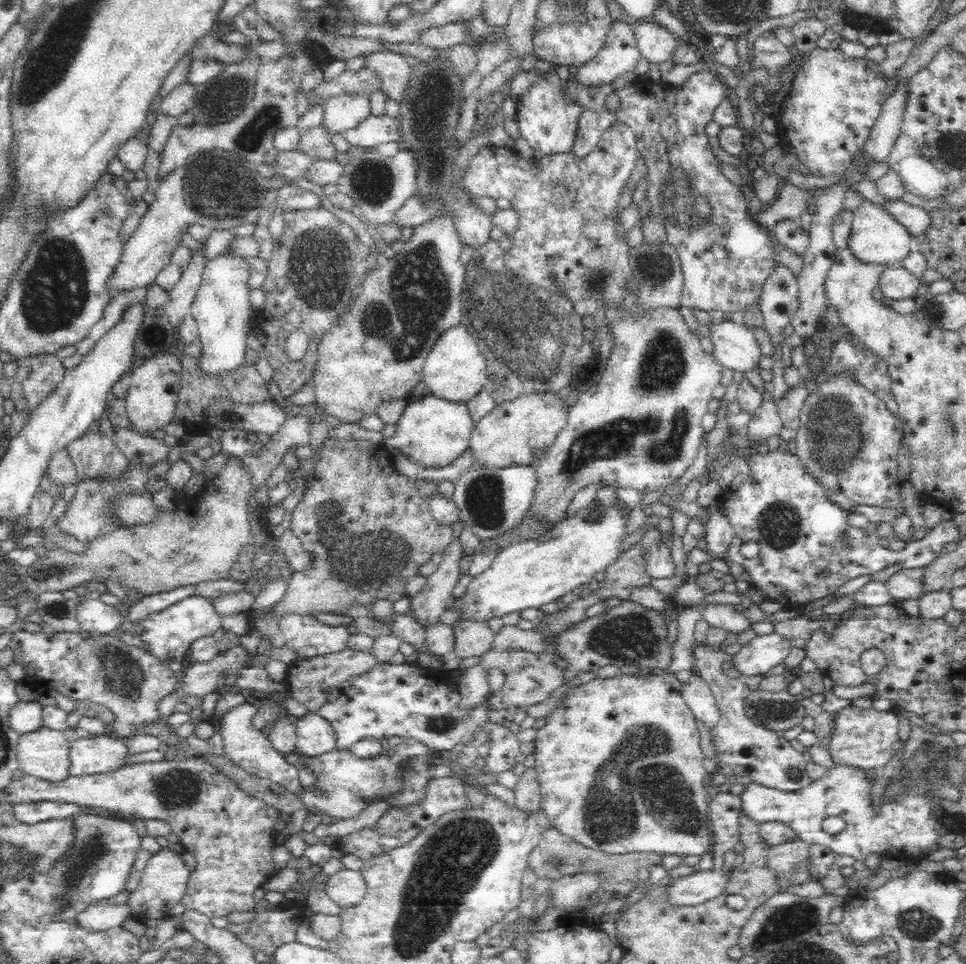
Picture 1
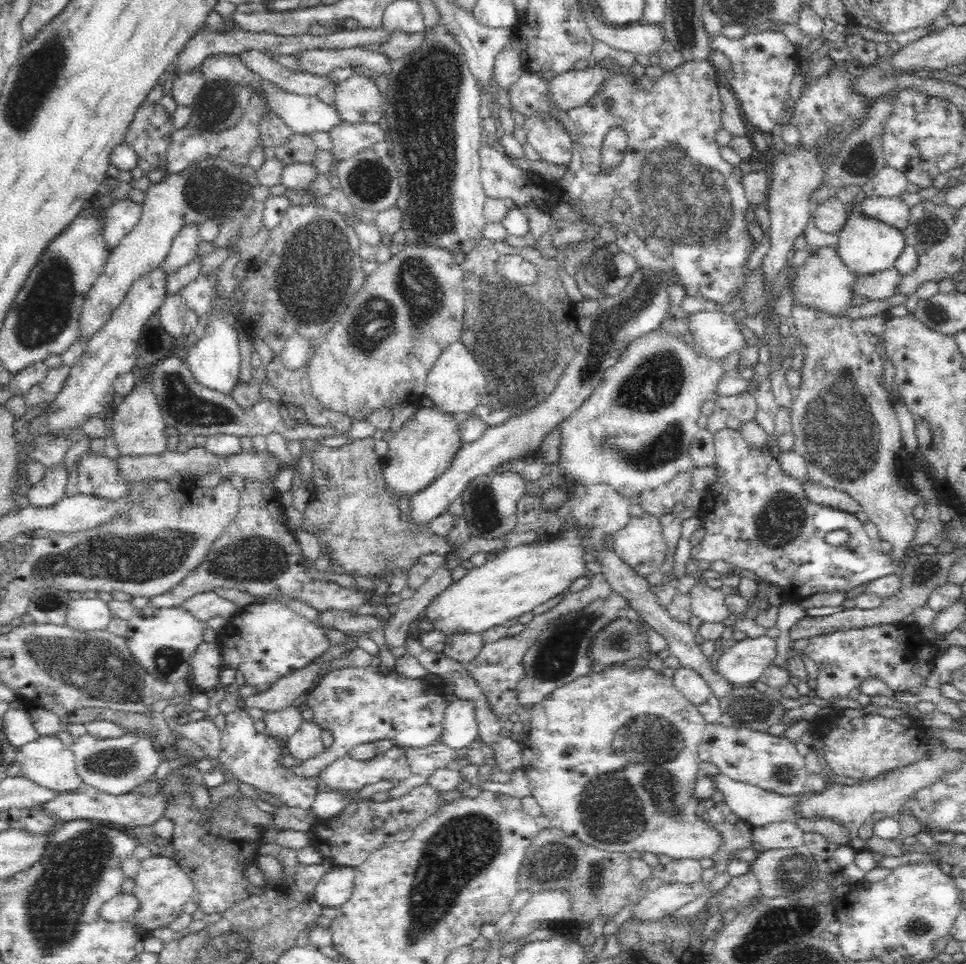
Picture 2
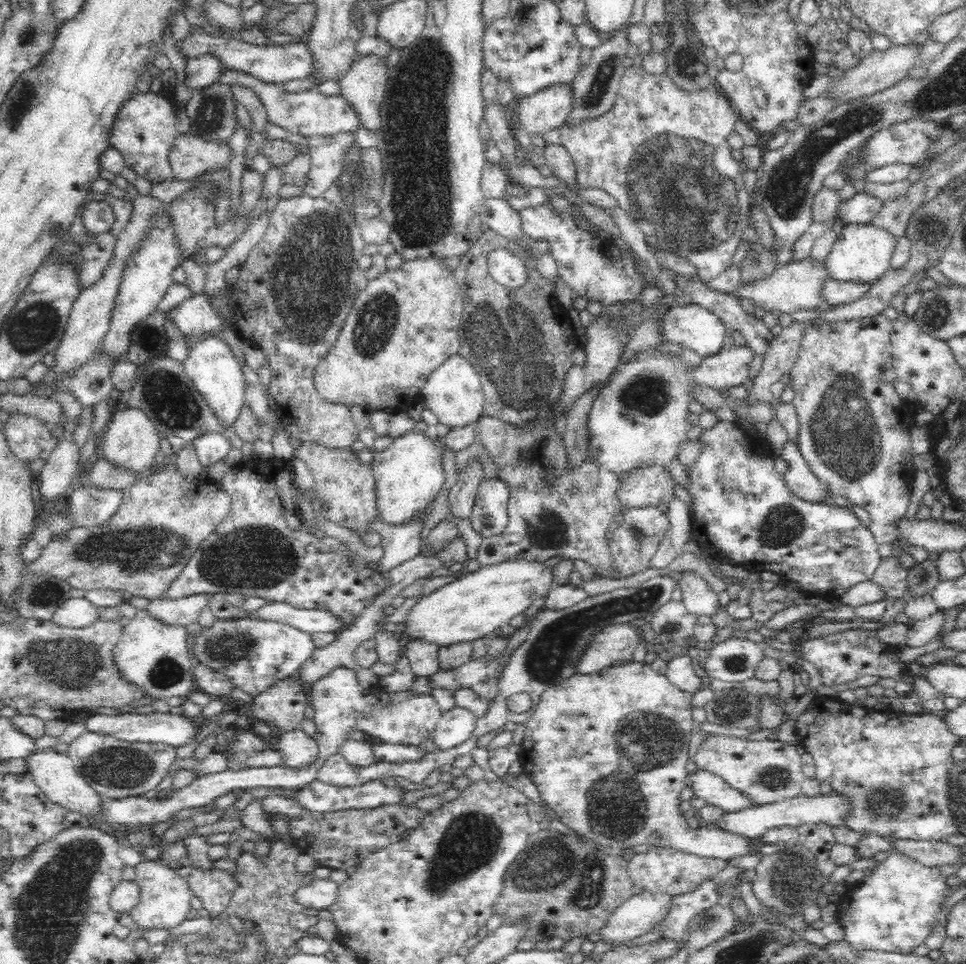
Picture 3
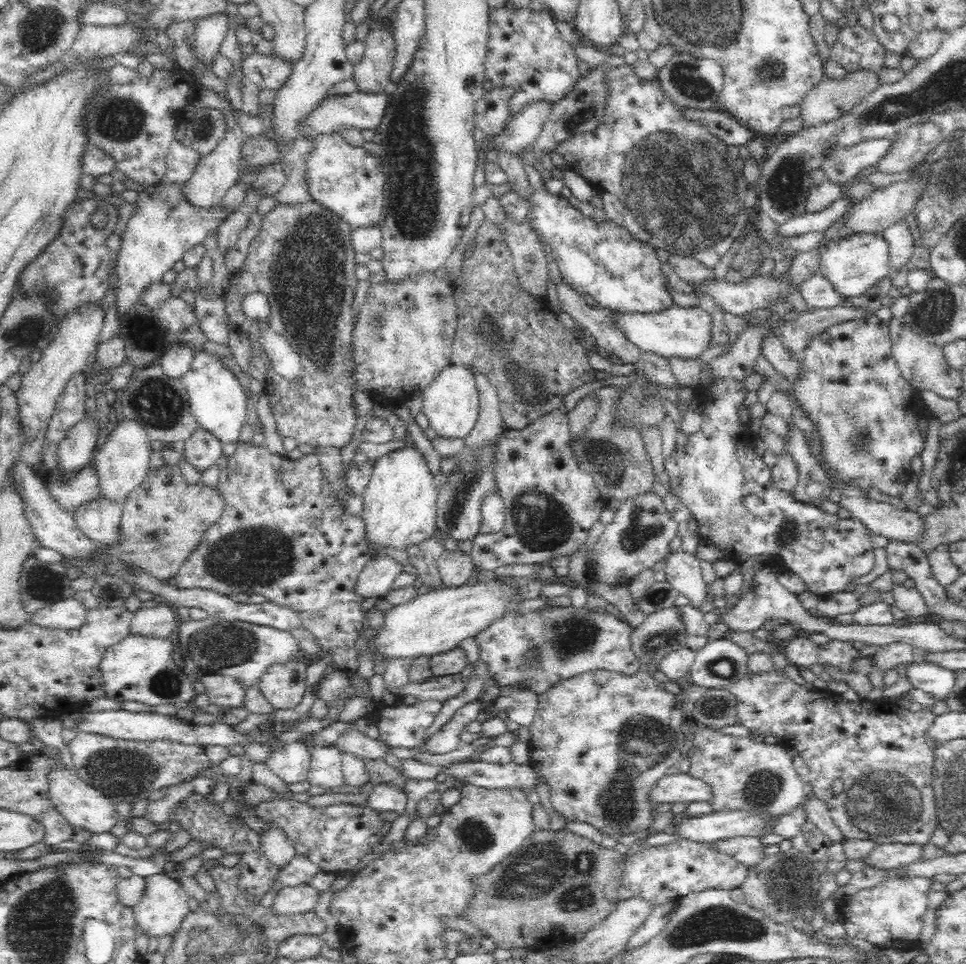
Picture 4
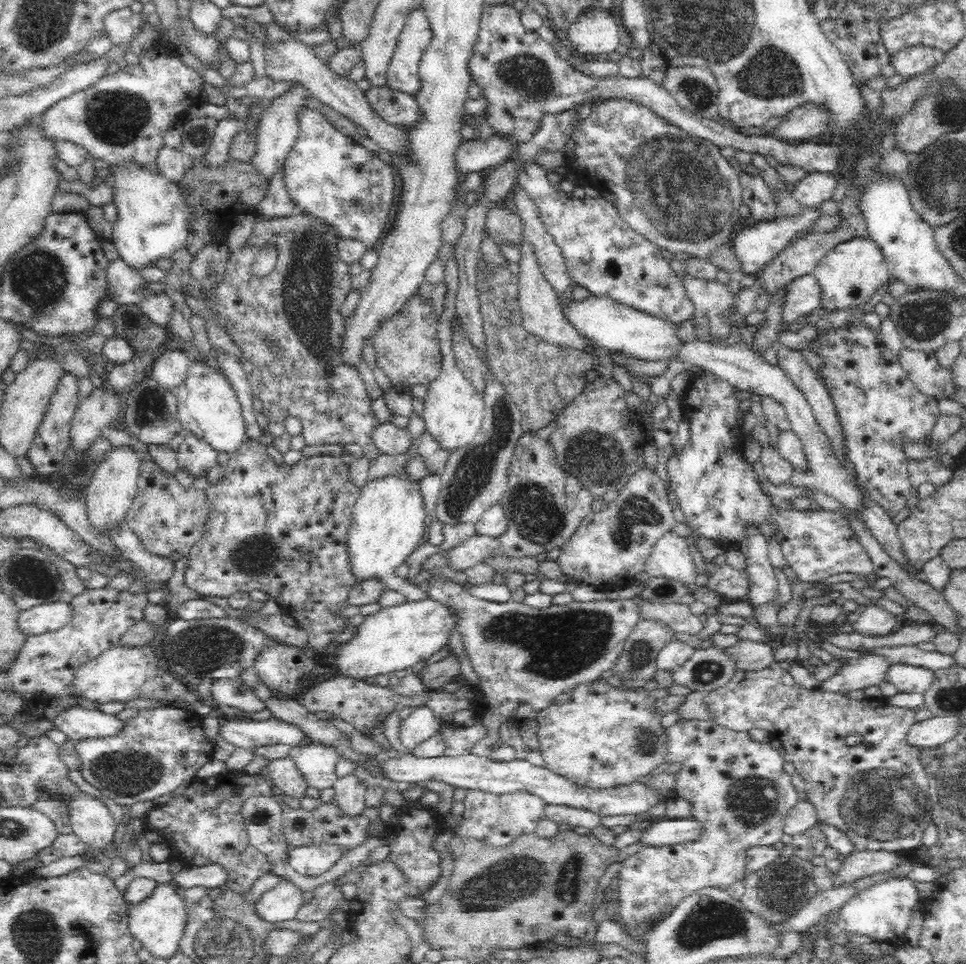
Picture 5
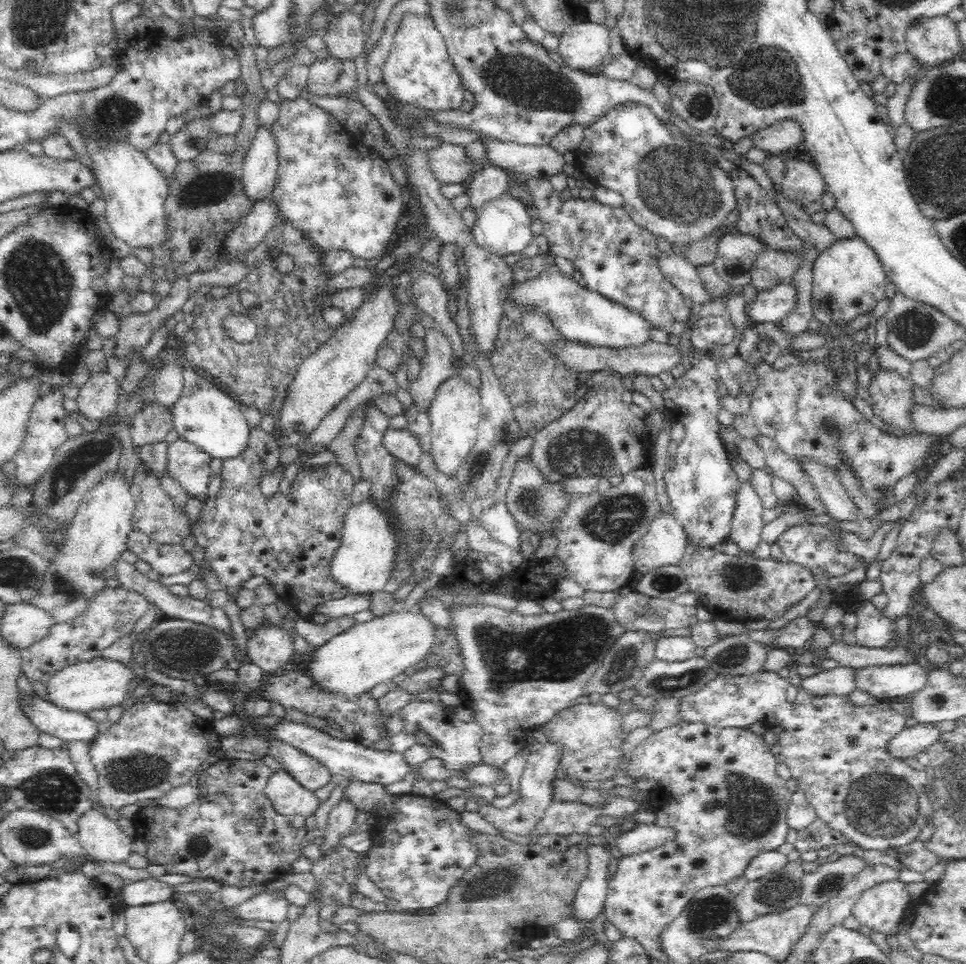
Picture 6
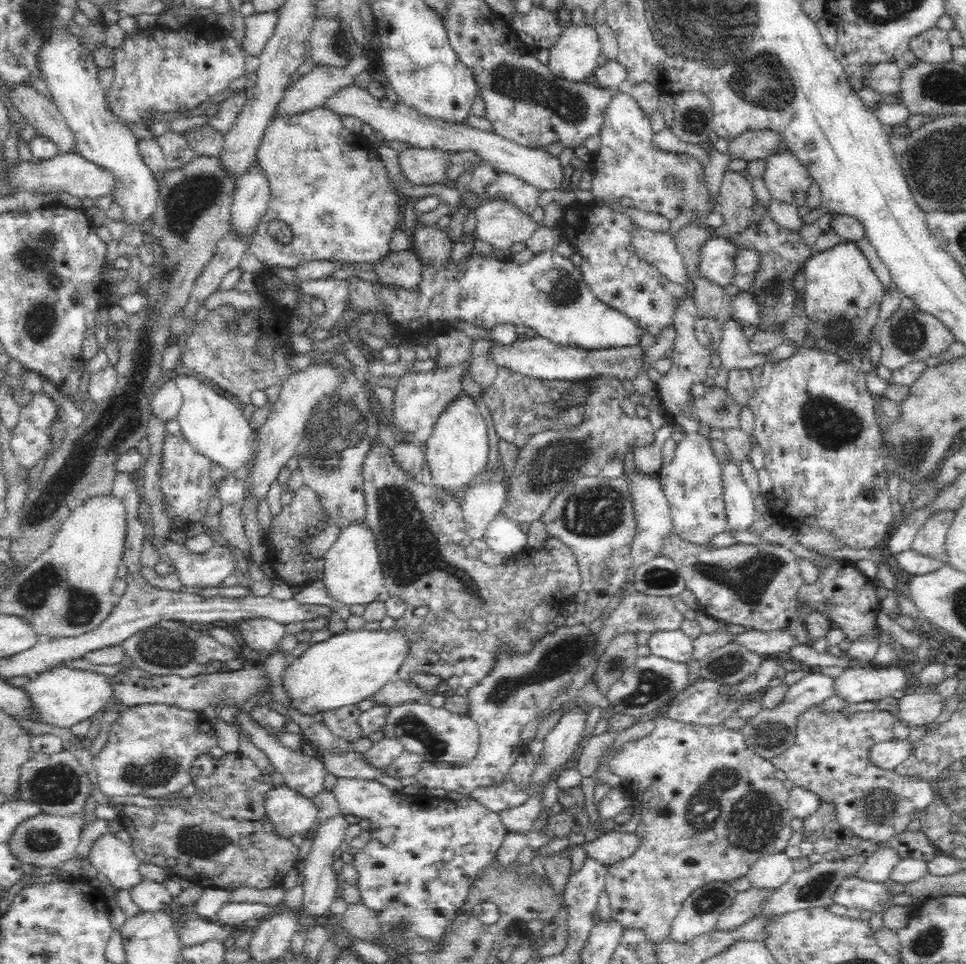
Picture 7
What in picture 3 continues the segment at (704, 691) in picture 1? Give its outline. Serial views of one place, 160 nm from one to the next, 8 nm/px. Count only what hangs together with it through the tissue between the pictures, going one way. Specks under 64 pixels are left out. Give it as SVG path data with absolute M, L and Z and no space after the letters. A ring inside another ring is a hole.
M687 653L683 656L669 655L667 662L665 675L676 688L694 694L706 685L706 681L695 674L690 656Z

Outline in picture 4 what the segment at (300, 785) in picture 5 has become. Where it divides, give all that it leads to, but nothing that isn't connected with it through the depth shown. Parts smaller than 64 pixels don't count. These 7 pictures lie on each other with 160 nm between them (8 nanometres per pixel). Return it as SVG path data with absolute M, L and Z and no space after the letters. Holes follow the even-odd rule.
M296 742L278 746L267 758L268 768L279 776L284 784L298 784L307 780L309 773L309 750Z

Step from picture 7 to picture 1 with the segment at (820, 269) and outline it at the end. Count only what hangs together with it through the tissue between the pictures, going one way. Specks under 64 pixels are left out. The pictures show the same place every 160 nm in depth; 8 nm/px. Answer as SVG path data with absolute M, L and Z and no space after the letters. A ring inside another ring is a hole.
M865 199L853 210L853 221L847 240L848 250L854 258L864 264L875 264L878 267L896 267L913 249L911 234L905 226L898 224L880 204Z

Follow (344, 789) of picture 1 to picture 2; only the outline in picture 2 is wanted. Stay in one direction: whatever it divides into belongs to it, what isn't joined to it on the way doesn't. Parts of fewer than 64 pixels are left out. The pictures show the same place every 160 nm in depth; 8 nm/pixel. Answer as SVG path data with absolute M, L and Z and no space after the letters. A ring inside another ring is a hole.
M394 746L378 753L370 760L354 760L349 754L328 764L318 776L332 788L360 790L366 784L374 784L382 779L392 779L397 783L410 776L407 757Z

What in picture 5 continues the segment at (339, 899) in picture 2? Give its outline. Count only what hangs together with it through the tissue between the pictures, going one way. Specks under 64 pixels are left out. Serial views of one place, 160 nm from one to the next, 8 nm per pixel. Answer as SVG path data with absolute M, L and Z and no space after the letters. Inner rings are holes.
M282 877L280 882L264 892L253 906L260 919L275 924L280 921L294 920L298 908L304 904L303 901L300 888L288 878Z

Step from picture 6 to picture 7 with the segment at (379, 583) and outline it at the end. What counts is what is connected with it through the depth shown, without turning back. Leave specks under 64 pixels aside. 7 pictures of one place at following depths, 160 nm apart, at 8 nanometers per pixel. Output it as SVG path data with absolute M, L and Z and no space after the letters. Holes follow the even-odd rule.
M364 522L352 524L339 532L336 542L323 558L321 581L328 596L354 610L373 603L384 591L381 560L373 536Z

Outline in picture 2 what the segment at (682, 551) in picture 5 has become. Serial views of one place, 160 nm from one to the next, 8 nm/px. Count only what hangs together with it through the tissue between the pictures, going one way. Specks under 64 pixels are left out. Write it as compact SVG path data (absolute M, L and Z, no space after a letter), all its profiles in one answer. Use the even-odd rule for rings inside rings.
M695 583L687 592L691 602L691 613L701 621L726 622L730 616L725 605L725 595L706 583Z

